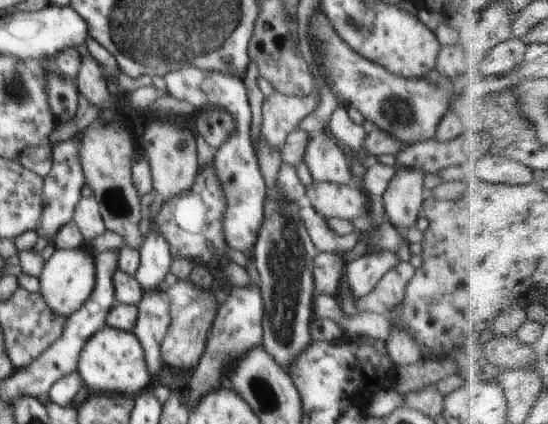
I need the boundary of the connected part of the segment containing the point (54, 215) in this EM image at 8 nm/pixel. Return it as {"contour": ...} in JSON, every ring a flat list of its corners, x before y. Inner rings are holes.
{"contour":[[77,134,69,141,62,141,52,146,52,166,44,177,43,211,36,230,38,237,46,238,49,245,55,245,57,231,73,219,75,207,82,198,82,189,86,181,81,161,79,161,79,145,81,145,81,137]]}

